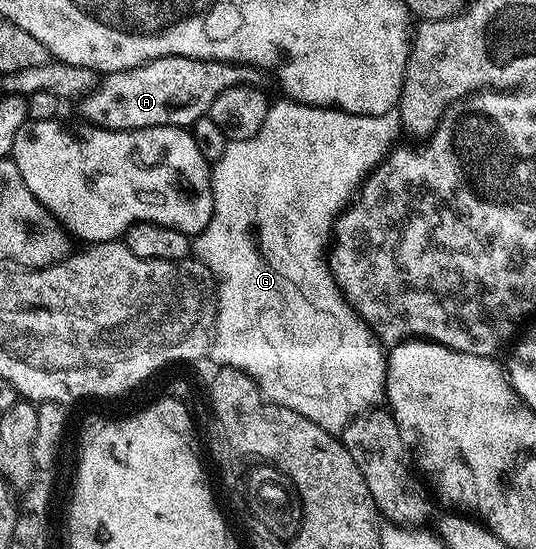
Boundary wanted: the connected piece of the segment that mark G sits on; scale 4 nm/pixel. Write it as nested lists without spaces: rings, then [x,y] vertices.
[[[284,101],[285,103],[274,102],[267,113],[267,121],[263,121],[263,125],[259,125],[259,133],[255,133],[255,137],[247,137],[243,141],[229,141],[226,142],[225,152],[223,157],[215,164],[212,164],[211,174],[213,177],[213,219],[207,225],[207,229],[203,229],[192,240],[191,251],[195,256],[197,262],[209,268],[210,273],[214,279],[217,280],[217,328],[213,331],[213,341],[211,344],[211,359],[214,359],[214,364],[223,367],[234,367],[242,371],[244,375],[250,375],[257,387],[261,390],[262,396],[268,402],[278,403],[287,409],[291,409],[295,413],[299,413],[303,417],[307,417],[307,421],[315,421],[315,425],[319,425],[319,429],[327,429],[334,433],[344,432],[345,427],[348,426],[353,419],[358,419],[360,415],[366,415],[367,412],[380,408],[386,402],[385,398],[385,373],[387,370],[387,359],[382,353],[382,344],[379,342],[376,335],[369,330],[369,326],[363,320],[357,317],[357,312],[350,307],[349,302],[346,301],[345,296],[342,295],[341,290],[337,288],[337,283],[333,280],[333,275],[329,272],[329,264],[324,253],[327,249],[327,240],[331,235],[331,228],[333,220],[341,213],[342,209],[352,200],[355,192],[360,188],[364,178],[389,154],[391,148],[398,142],[397,134],[402,134],[403,128],[401,126],[401,116],[397,113],[390,113],[388,115],[352,115],[346,111],[339,111],[335,107],[312,107],[306,103],[295,103],[292,101]]]

